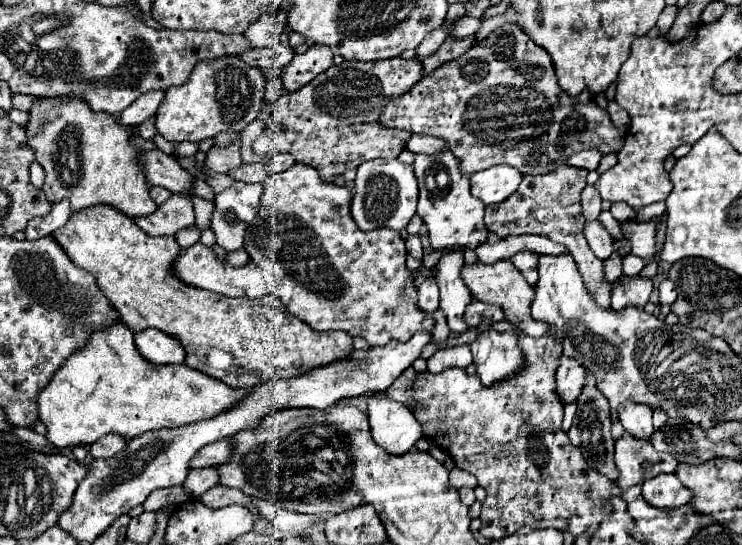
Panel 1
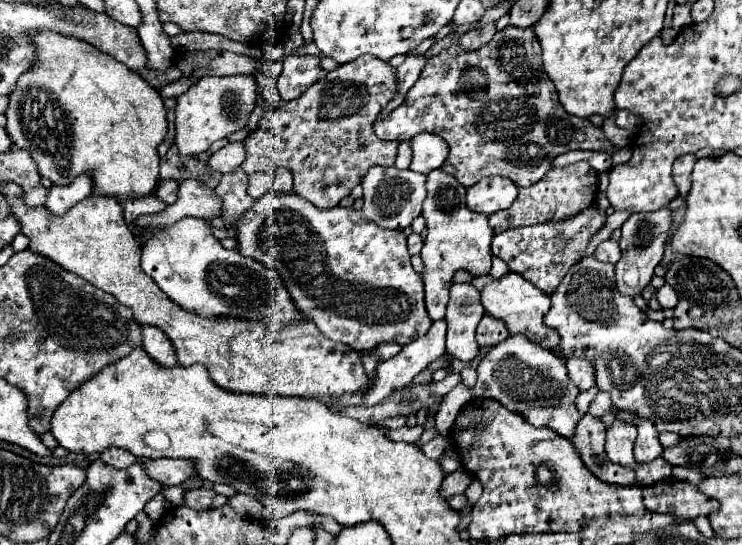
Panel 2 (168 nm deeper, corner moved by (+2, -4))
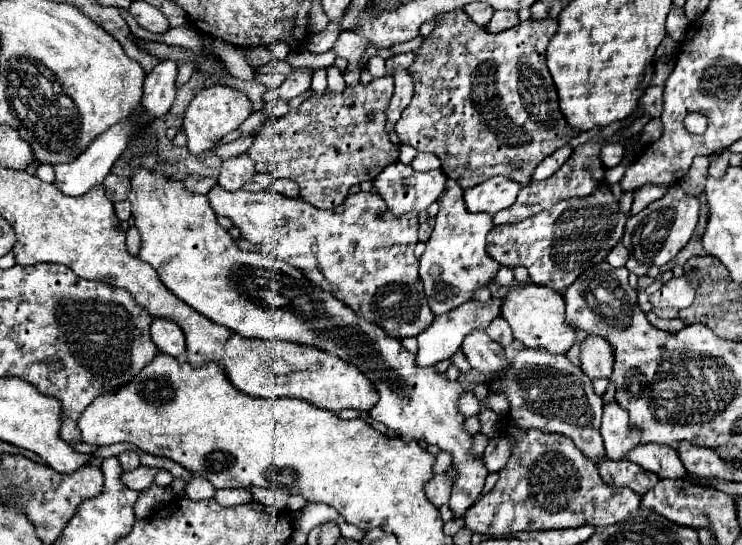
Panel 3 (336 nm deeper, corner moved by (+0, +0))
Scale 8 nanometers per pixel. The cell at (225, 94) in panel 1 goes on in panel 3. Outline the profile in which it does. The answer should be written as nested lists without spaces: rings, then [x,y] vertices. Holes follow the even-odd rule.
[[[207,86],[203,88],[187,106],[185,110],[185,120],[183,120],[183,132],[187,134],[187,150],[191,154],[201,154],[207,152],[211,148],[215,148],[215,144],[219,144],[219,140],[237,130],[251,114],[251,102],[245,94],[231,90],[227,86]]]

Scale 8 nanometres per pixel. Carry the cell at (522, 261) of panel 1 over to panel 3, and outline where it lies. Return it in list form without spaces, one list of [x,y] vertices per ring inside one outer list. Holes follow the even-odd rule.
[[[607,184],[595,188],[585,198],[561,200],[549,210],[541,210],[535,216],[517,222],[495,226],[487,236],[487,254],[501,266],[525,266],[531,280],[539,286],[549,286],[557,292],[569,288],[585,268],[599,264],[621,242],[627,214],[619,208]]]

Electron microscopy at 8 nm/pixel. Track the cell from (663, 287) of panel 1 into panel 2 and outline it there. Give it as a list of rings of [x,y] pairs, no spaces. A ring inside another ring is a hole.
[[[665,284],[665,286],[661,286],[661,288],[657,290],[657,300],[659,300],[661,308],[675,308],[675,304],[677,304],[677,294],[675,294],[675,290],[673,290],[669,284]]]

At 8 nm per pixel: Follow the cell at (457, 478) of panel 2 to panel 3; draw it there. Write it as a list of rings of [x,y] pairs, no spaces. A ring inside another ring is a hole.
[[[453,472],[435,474],[435,476],[429,480],[429,484],[425,484],[425,496],[429,498],[431,504],[435,504],[437,508],[441,508],[443,504],[449,502],[451,484],[453,484]]]

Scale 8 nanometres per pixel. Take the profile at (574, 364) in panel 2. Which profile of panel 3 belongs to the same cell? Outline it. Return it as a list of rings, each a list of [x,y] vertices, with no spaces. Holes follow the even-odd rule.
[[[589,336],[581,346],[581,370],[589,378],[609,378],[613,372],[613,350],[603,336]]]

